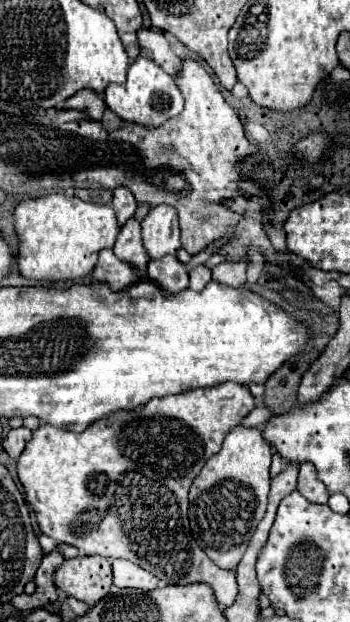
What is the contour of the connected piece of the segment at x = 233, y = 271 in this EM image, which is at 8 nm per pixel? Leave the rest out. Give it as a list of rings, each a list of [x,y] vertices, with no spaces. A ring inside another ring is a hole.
[[[239,261],[239,263],[219,263],[213,269],[213,281],[229,285],[229,287],[243,287],[245,285],[245,271],[247,271],[247,263]]]

